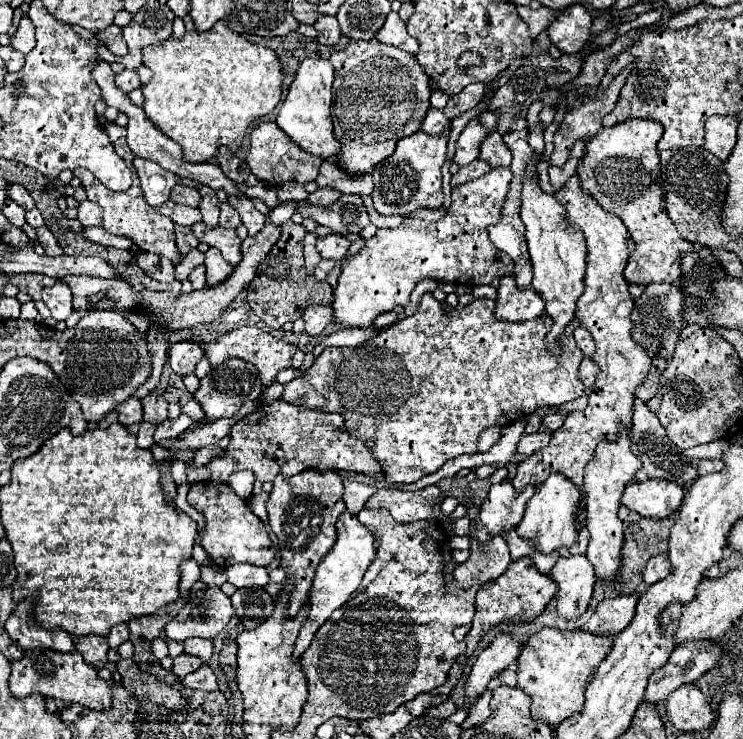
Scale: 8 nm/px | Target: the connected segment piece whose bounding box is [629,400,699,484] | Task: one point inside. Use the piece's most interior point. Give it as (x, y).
(661, 459)

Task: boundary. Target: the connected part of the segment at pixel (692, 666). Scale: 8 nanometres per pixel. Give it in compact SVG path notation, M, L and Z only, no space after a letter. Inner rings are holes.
M687 642L673 650L667 664L649 676L649 684L643 696L643 702L657 704L665 700L673 690L683 684L693 684L701 674L711 670L725 644L719 642Z

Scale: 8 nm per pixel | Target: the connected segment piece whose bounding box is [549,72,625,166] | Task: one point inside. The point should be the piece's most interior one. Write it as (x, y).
(582, 124)

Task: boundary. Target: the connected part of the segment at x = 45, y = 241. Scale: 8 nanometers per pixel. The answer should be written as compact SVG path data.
M47 226L37 228L37 236L39 236L39 242L41 242L41 246L45 248L45 254L47 254L47 256L61 256L61 254L63 254L61 246L57 244L57 240L53 238L53 234L51 234L51 230L49 230Z

